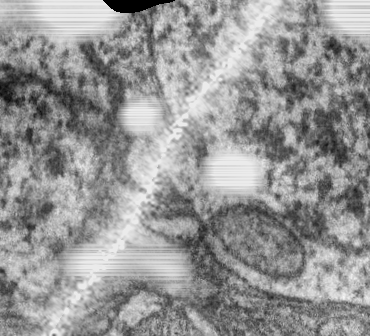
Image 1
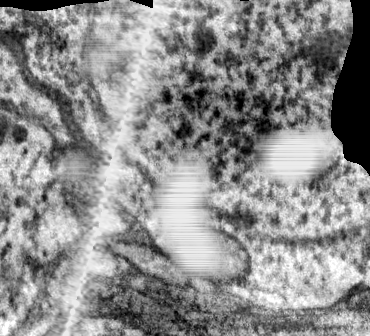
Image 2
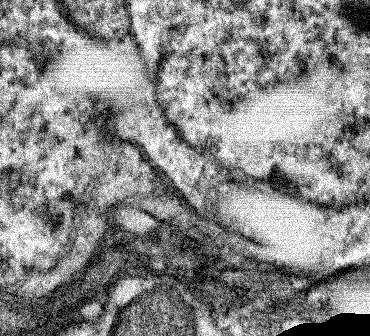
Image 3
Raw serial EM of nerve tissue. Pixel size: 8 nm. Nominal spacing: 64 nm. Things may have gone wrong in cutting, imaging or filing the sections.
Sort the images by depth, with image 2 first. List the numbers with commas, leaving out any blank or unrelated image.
2, 3, 1

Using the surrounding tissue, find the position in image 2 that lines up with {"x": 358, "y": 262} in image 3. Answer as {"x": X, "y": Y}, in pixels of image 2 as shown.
{"x": 322, "y": 301}

